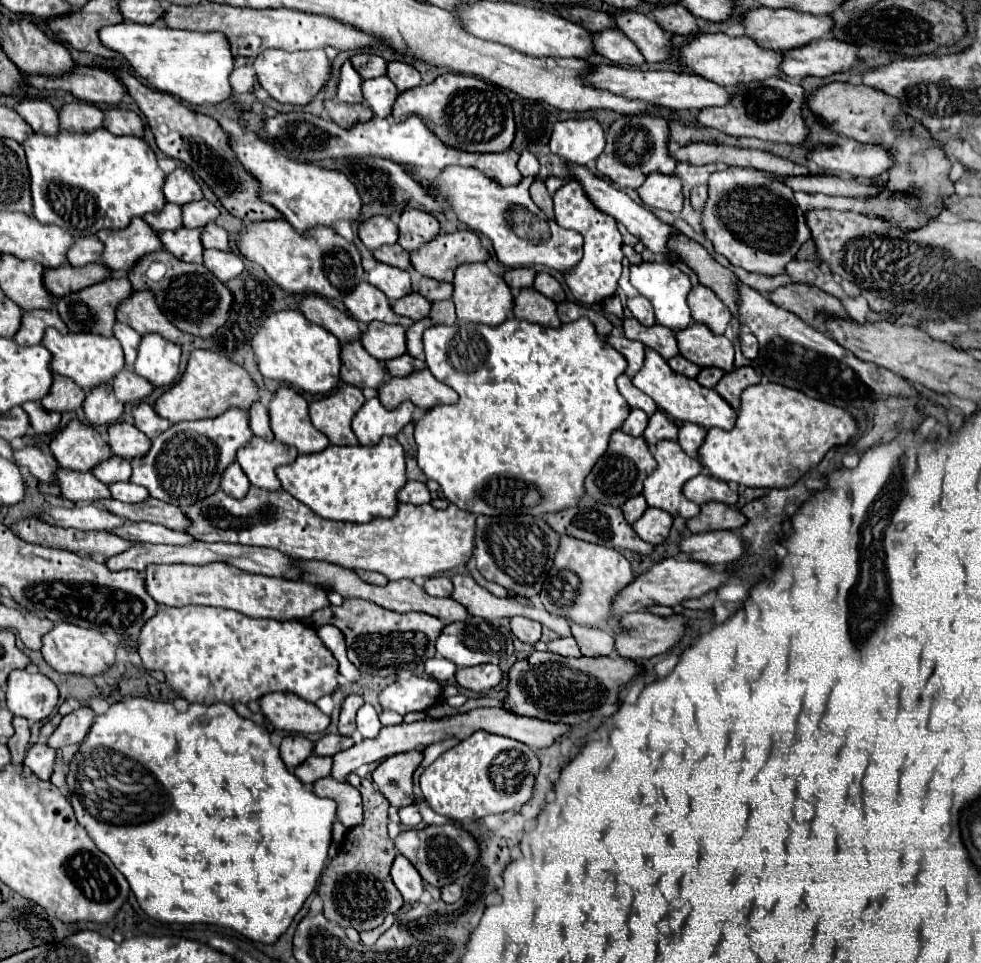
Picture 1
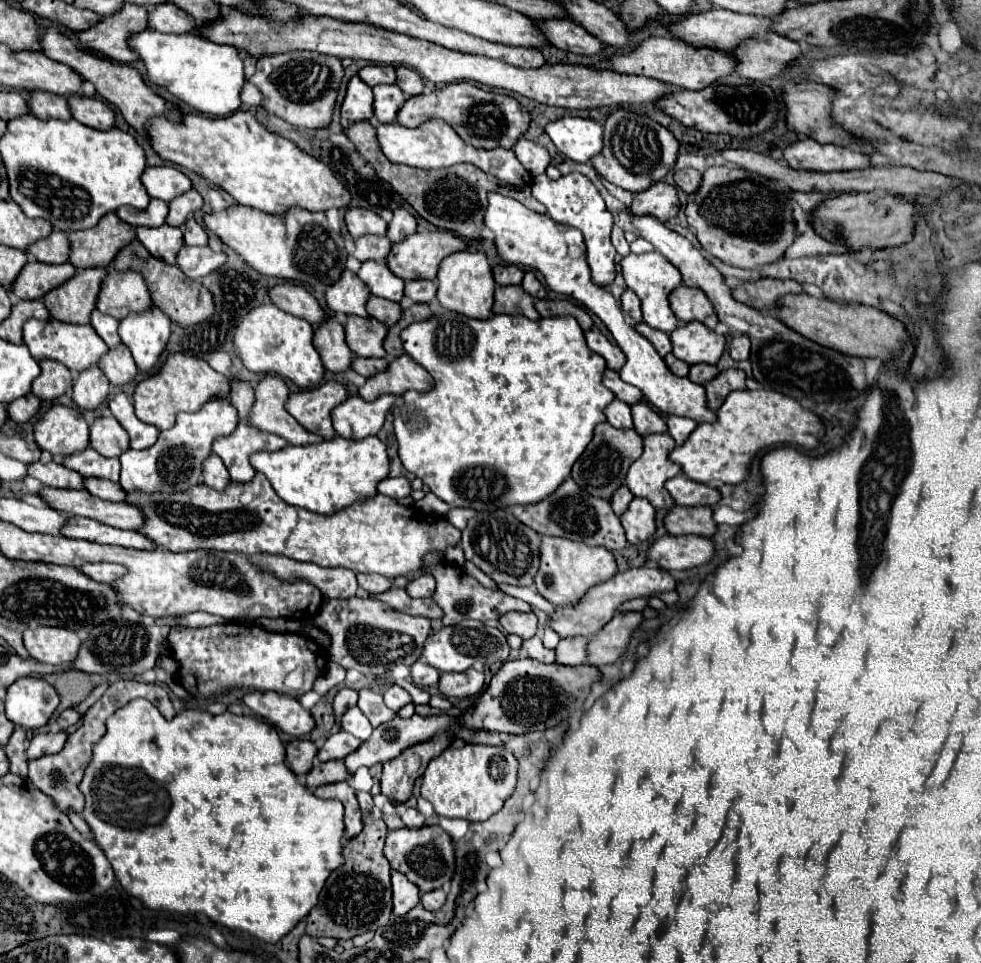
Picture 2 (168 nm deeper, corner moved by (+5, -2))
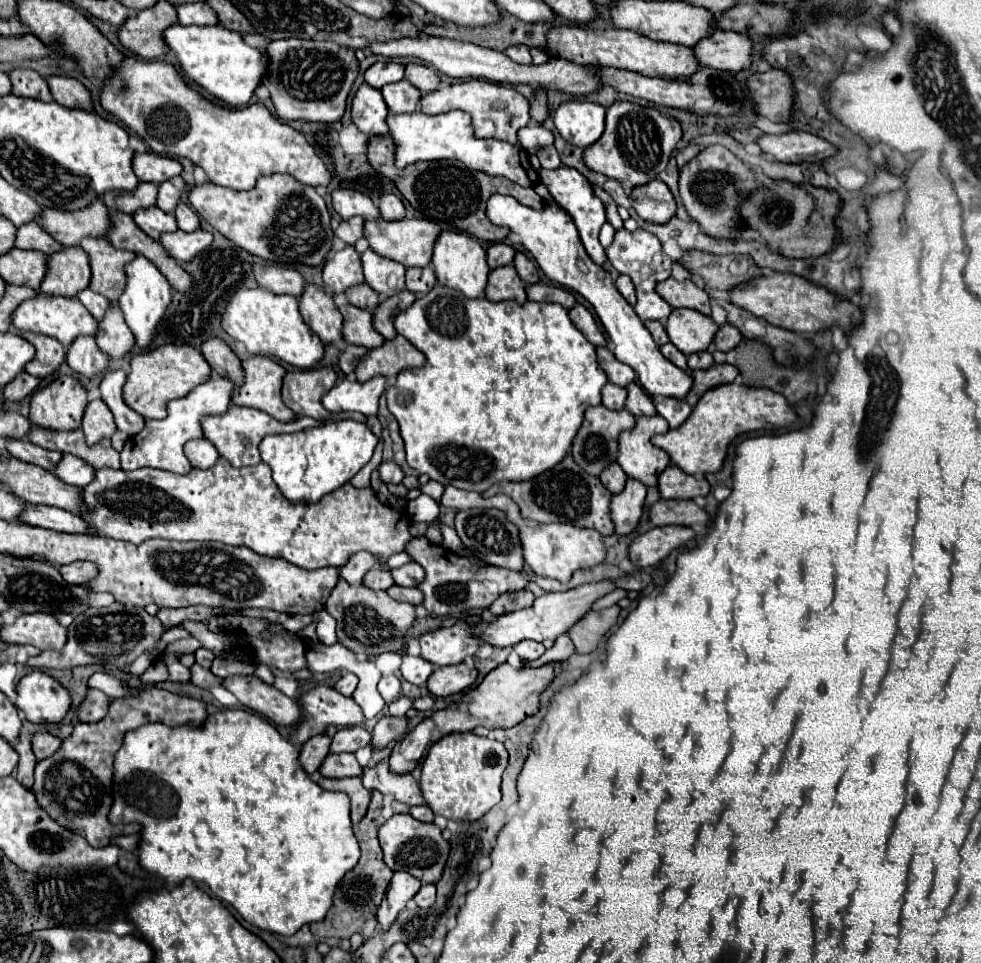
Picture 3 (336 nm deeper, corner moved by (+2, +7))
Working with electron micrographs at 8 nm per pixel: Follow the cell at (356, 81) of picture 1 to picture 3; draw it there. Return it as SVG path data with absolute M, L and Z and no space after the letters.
M362 84L352 104L352 122L358 126L358 130L368 134L370 138L388 136L390 130L386 124L386 116L388 108L380 90Z

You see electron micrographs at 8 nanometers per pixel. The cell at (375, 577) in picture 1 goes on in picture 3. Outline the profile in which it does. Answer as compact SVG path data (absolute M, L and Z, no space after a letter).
M374 566L364 576L364 586L368 586L370 590L388 590L390 586L394 586L394 578L392 578L390 570L386 570L382 566Z

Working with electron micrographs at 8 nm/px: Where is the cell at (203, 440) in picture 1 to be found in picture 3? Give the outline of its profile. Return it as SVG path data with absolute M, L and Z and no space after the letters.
M212 374L208 382L202 382L192 392L188 392L184 398L168 402L168 416L164 420L146 420L144 430L136 434L136 438L128 438L124 444L124 450L120 452L122 470L138 470L138 468L160 468L174 474L186 474L192 470L192 464L188 462L184 454L184 444L194 438L202 438L200 418L202 416L216 416L224 414L232 404L232 390L234 382L228 378L220 378Z

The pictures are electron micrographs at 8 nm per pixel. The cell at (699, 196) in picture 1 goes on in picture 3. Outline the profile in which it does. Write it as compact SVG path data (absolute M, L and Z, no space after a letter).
M686 144L682 150L678 150L678 152L676 152L678 168L682 168L686 162L690 162L698 152L700 152L700 146L696 146L696 144Z

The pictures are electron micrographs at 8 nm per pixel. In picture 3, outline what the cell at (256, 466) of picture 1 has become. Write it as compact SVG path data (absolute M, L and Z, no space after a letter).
M232 404L230 410L226 414L218 414L218 416L208 416L204 418L204 422L200 422L202 430L204 430L204 438L210 440L218 454L224 456L234 468L242 468L242 466L256 466L260 464L260 454L258 454L258 444L266 434L282 434L282 432L296 432L296 430L304 430L310 426L321 424L320 421L314 418L298 418L296 422L278 422L272 416L264 414L262 410L256 408L248 408L248 406L236 406Z

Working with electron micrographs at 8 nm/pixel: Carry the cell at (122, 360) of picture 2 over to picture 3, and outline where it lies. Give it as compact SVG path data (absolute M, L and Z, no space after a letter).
M110 304L108 314L104 314L104 318L98 322L98 332L94 338L100 350L110 358L122 358L126 352L130 352L130 348L134 346L134 334L124 322L118 304Z

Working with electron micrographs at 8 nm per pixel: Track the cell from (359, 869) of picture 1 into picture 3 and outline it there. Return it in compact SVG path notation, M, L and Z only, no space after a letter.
M378 790L372 792L372 802L370 802L370 808L366 812L366 816L354 826L354 834L360 842L360 850L362 850L362 858L358 862L358 866L348 872L344 876L344 880L338 884L338 890L336 890L336 896L334 896L334 906L330 908L328 916L320 922L314 922L310 924L310 930L314 936L318 938L350 938L352 934L362 934L364 940L368 940L376 928L378 928L378 922L376 922L376 910L386 894L386 888L392 880L392 870L388 870L388 866L384 864L382 860L382 850L378 846L378 828L384 824L384 818L380 814L380 808L382 808L382 794Z

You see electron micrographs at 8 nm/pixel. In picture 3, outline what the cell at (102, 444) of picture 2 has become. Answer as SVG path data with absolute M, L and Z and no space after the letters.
M102 400L88 402L82 418L82 432L88 444L96 444L102 438L110 438L116 432L112 412L108 410L108 406L104 406Z

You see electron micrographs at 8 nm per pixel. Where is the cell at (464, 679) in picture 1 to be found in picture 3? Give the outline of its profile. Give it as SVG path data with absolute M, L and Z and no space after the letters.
M466 664L442 666L432 672L426 688L432 696L450 696L450 694L456 694L456 692L472 686L476 676L478 676L476 668L466 666Z

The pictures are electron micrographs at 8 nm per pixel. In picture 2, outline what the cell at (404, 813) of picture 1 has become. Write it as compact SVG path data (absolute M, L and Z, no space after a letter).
M403 809L401 811L401 821L407 825L407 827L421 827L425 817L417 811L417 809Z

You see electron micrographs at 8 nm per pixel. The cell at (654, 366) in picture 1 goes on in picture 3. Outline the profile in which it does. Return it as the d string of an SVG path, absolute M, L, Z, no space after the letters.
M494 194L488 200L486 206L486 216L492 224L496 226L508 226L512 232L516 232L518 236L522 236L522 244L524 248L534 256L534 260L538 262L540 270L552 280L558 282L560 286L566 286L570 290L576 290L578 294L582 294L592 308L596 310L604 330L608 336L612 336L612 350L614 356L632 366L632 370L638 376L640 386L650 394L650 396L674 396L674 398L684 398L690 388L692 388L692 378L688 372L680 370L678 366L674 366L670 360L666 360L662 356L662 352L658 350L658 346L654 344L652 336L648 334L644 322L636 316L636 312L632 310L632 306L622 298L622 294L618 292L618 288L614 286L610 272L604 270L602 266L594 264L580 238L578 238L578 230L572 222L572 218L568 216L568 212L564 212L558 204L548 204L544 210L536 212L528 206L522 206L520 202L516 202L512 196L502 196L502 194Z

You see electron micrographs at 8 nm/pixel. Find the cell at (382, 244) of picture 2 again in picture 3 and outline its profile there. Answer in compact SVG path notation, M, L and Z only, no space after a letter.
M360 216L340 222L340 226L334 230L334 234L350 246L354 246L356 240L360 240L364 236L362 232L364 232L364 218L360 218Z

